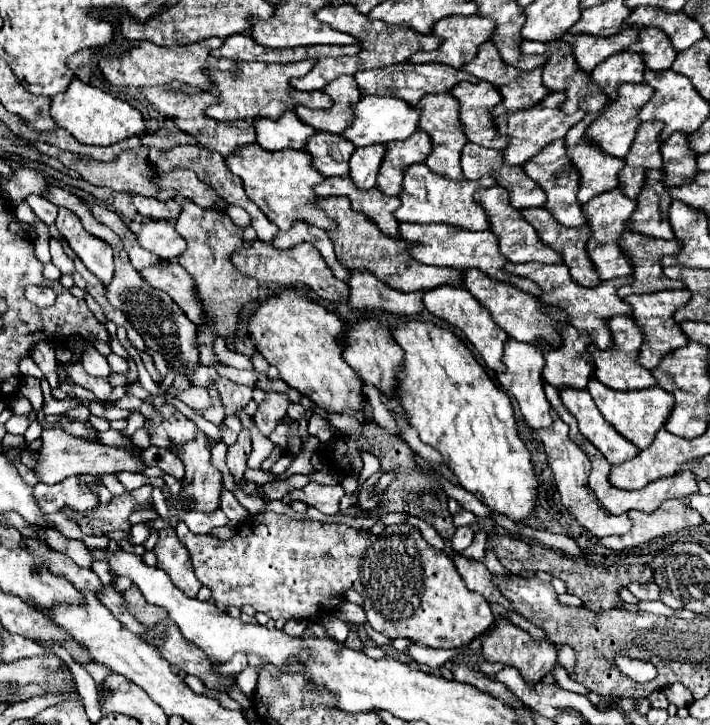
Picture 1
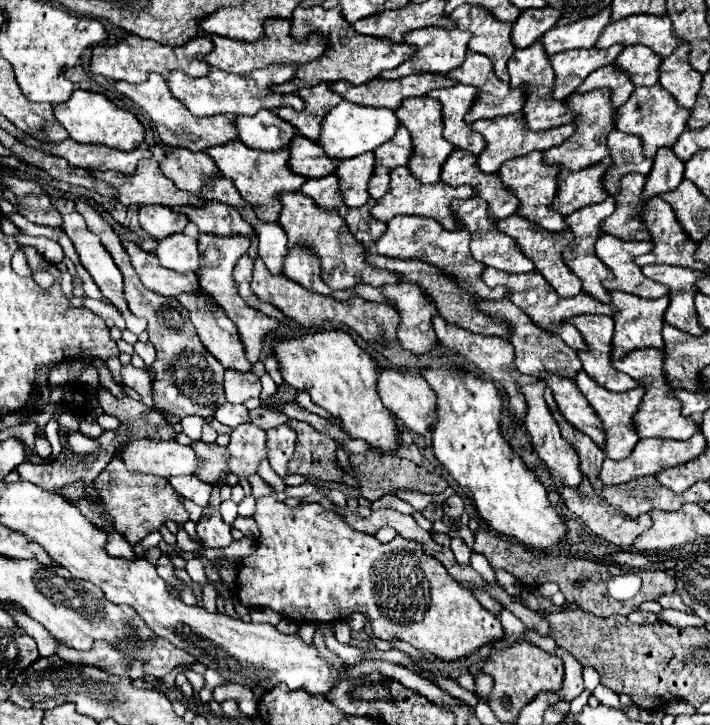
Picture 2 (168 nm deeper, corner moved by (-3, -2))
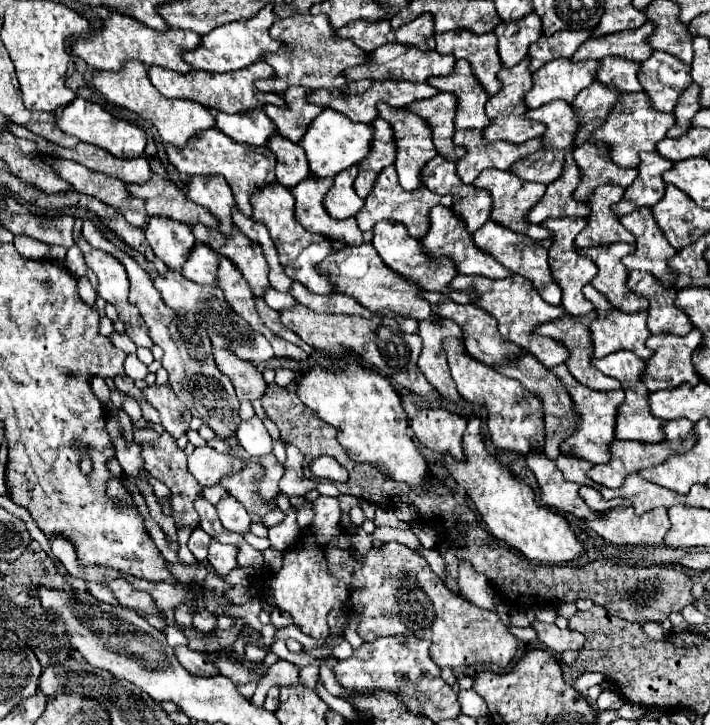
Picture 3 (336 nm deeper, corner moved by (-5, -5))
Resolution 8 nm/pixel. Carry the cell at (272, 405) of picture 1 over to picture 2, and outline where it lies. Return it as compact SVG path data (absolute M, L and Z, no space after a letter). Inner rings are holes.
M280 425L280 427L268 429L266 435L268 435L268 441L266 441L268 461L270 461L272 469L280 477L284 477L284 475L288 475L288 467L286 465L292 459L292 453L294 453L296 431L292 431L290 425Z

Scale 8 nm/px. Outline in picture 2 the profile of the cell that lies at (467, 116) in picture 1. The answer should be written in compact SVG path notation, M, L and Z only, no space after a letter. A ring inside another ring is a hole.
M454 85L450 89L434 89L426 95L436 97L442 101L444 107L444 139L454 143L460 149L466 149L474 155L484 151L484 137L476 135L468 123L464 123L464 115L472 109L476 99L476 87L468 85Z

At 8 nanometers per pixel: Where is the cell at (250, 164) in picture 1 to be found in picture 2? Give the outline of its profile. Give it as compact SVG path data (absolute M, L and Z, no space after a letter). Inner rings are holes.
M230 141L222 147L212 147L206 153L216 161L216 167L220 169L220 173L234 181L234 185L240 191L242 199L254 207L258 219L262 219L266 223L276 223L276 219L280 217L280 195L284 191L296 193L306 183L306 177L296 175L288 167L290 153L286 149L266 153L266 151L250 149L240 141Z

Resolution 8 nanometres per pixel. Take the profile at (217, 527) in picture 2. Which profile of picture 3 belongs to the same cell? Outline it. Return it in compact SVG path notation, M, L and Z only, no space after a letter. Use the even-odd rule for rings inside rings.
M212 540L210 544L210 550L208 550L208 562L212 564L212 568L224 578L230 570L238 568L238 562L236 562L236 554L238 554L238 548L236 546L224 546L220 544L218 540Z

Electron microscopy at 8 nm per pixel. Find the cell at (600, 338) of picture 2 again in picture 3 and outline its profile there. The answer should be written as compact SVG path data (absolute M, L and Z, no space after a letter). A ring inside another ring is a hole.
M594 312L584 314L584 316L566 314L562 318L536 326L536 334L550 336L568 348L570 358L566 360L566 366L580 384L592 390L618 390L618 380L604 376L590 364L592 342L590 342L588 326L592 318L594 318Z

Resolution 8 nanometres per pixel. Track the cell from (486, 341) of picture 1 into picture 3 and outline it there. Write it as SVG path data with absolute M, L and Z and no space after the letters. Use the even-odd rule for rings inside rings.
M448 338L444 342L444 350L448 354L448 366L452 372L452 378L458 386L458 392L472 404L478 404L488 414L488 434L496 448L512 450L522 456L530 454L532 450L544 448L544 422L542 422L542 404L540 400L530 394L518 380L506 378L498 372L494 372L490 366L484 366L482 362L470 358L464 350L462 342L456 342L454 338Z

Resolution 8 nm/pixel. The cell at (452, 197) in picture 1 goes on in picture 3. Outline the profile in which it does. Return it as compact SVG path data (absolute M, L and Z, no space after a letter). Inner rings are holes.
M386 166L386 168L378 174L378 178L376 178L376 182L374 182L374 188L372 188L370 194L364 198L362 210L360 210L354 218L356 218L358 228L360 228L362 232L374 228L374 224L380 222L380 220L400 222L400 224L406 226L408 234L418 240L418 238L422 238L422 236L426 234L426 230L428 230L428 212L430 212L430 208L436 206L436 204L450 206L450 202L452 202L452 196L432 194L432 192L426 190L424 186L418 186L418 190L412 190L412 192L406 192L406 190L398 188L398 176L396 176L394 166Z

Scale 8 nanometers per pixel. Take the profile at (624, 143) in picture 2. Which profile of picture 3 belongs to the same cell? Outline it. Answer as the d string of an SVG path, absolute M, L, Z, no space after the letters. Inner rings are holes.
M582 144L574 150L574 160L580 168L582 182L578 190L574 190L576 200L588 200L592 190L602 184L616 184L620 188L630 186L634 178L638 176L638 170L634 168L618 168L610 158L604 154L604 150L598 144Z

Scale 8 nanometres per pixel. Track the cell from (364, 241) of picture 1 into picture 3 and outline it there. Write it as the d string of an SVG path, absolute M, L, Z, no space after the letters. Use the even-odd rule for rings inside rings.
M272 184L272 186L264 186L262 190L254 192L252 194L252 220L262 222L270 230L270 236L272 236L278 256L280 256L280 264L292 280L304 284L310 292L316 292L316 294L332 294L334 292L334 286L330 286L330 282L326 282L326 278L322 278L316 270L316 264L322 262L328 254L332 254L334 248L328 242L328 238L308 232L296 222L294 196L290 194L288 188L284 188L280 184Z

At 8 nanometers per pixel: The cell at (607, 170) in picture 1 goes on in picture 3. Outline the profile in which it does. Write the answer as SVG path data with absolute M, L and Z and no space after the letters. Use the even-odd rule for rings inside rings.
M566 154L562 176L556 182L548 184L546 194L540 198L536 206L530 208L530 212L526 214L528 222L540 224L548 218L586 218L590 214L590 208L584 202L576 202L572 198L578 184L580 184L580 170L572 154Z

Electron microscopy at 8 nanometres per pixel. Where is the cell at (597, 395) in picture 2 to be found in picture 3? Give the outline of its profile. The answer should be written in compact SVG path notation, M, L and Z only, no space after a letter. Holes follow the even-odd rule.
M558 364L554 368L550 368L550 372L562 382L562 386L566 388L566 392L572 398L574 404L574 412L578 416L578 424L572 436L568 436L562 444L560 444L560 454L564 456L574 456L592 464L602 464L608 462L608 446L614 440L614 420L616 420L616 410L624 400L622 390L610 390L610 392L598 392L598 390L590 390L588 386L582 386L568 370L566 364Z

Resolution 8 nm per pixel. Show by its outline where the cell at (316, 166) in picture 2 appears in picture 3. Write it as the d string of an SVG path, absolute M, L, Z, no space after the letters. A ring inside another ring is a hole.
M274 134L274 138L270 138L268 148L278 160L276 162L276 182L278 184L282 184L284 188L294 188L298 182L310 176L306 154L298 144L282 138L280 134Z

